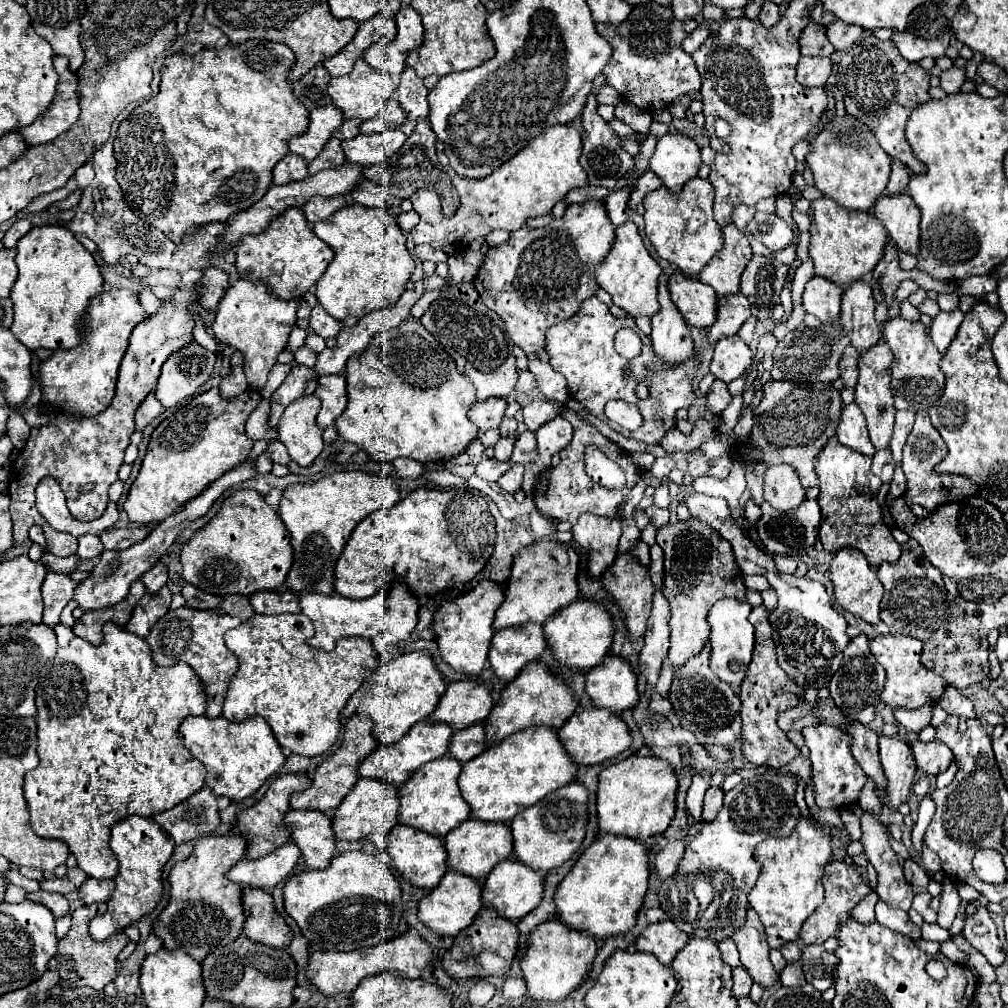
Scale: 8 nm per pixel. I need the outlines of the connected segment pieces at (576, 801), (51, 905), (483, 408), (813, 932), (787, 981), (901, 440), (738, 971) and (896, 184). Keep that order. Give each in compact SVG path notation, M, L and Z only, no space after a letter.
M571 782L551 794L547 794L529 810L523 810L509 824L513 832L513 856L517 862L523 862L531 870L547 872L551 868L559 868L567 862L573 852L579 848L585 836L587 826L587 788Z
M37 890L37 892L27 894L27 900L47 906L47 908L53 912L53 916L55 916L55 918L61 918L63 914L67 914L67 912L69 912L69 902L67 902L67 900L65 900L65 896L61 896L61 894L53 894L53 892Z
M489 398L485 402L473 404L473 410L469 412L469 418L477 424L479 432L499 428L503 416L507 410L507 402L503 398Z
M831 860L829 866L825 866L823 886L825 886L825 902L805 920L805 924L799 932L799 940L801 940L803 946L823 944L829 936L833 936L837 932L837 926L841 924L841 920L847 918L849 910L853 910L861 902L861 898L865 898L871 892L867 882L861 880L855 866L849 866L849 864L839 862L839 860Z
M789 962L781 970L779 980L785 986L803 986L805 984L805 976L803 976L803 970L801 970L801 962Z
M897 410L893 438L889 442L889 448L893 452L895 462L901 462L901 450L903 450L903 446L907 442L907 436L909 436L911 428L913 428L913 422L915 422L915 412L911 412L911 410Z
M743 966L733 968L733 996L741 998L747 996L751 990L751 976L747 974L747 970Z
M899 160L891 162L891 176L887 184L887 194L901 194L905 192L909 182L909 170L905 170L905 164Z

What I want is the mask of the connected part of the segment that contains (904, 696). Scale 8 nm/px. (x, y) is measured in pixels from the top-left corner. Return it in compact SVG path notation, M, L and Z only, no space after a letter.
M877 636L869 642L871 652L875 656L875 660L885 668L887 678L885 678L885 688L881 692L881 702L895 708L895 706L903 706L903 708L919 708L925 704L935 704L945 688L947 682L941 676L925 670L921 666L919 659L923 649L923 643L916 638L910 636Z

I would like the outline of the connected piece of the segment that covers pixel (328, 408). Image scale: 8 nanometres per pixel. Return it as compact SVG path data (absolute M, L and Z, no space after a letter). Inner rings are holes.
M333 374L333 376L321 376L317 380L315 396L321 400L321 412L317 414L319 428L331 426L345 410L347 406L347 390L345 390L345 376Z

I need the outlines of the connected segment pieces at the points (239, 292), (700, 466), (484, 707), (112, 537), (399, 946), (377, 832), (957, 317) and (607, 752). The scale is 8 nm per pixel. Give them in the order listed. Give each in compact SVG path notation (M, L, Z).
M239 278L227 288L225 296L221 298L211 330L215 338L219 338L223 344L229 344L245 354L244 372L251 388L263 390L269 372L279 352L283 352L289 334L297 322L297 308L297 300L281 300L261 280L253 282Z
M695 449L691 452L684 453L684 456L688 461L688 473L693 479L699 477L699 475L705 475L709 469L711 460L703 458L701 452L698 449Z
M451 682L447 684L445 694L441 696L429 720L447 724L453 732L457 732L485 720L491 706L493 696L487 682Z
M131 526L131 528L113 528L113 530L105 530L103 534L103 544L109 550L125 550L127 544L135 544L141 542L149 536L153 528L151 526Z
M407 930L405 934L401 934L389 942L383 942L375 948L361 948L361 950L353 950L353 952L329 952L329 954L315 952L309 956L305 976L325 996L333 996L339 992L351 994L363 978L367 978L371 974L379 974L379 972L389 972L393 976L421 978L423 970L431 964L431 960L433 960L433 948L417 934L417 930Z
M359 778L349 790L337 810L331 814L331 828L335 840L363 840L365 836L385 836L397 824L397 788L373 782L373 778Z
M957 308L953 312L939 312L931 322L931 338L937 350L945 352L963 322L963 312Z
M593 708L575 712L569 718L569 722L565 722L561 730L557 730L557 736L565 752L577 766L597 766L609 758L619 756L631 744L629 728L617 714L609 714L609 710L593 710Z

